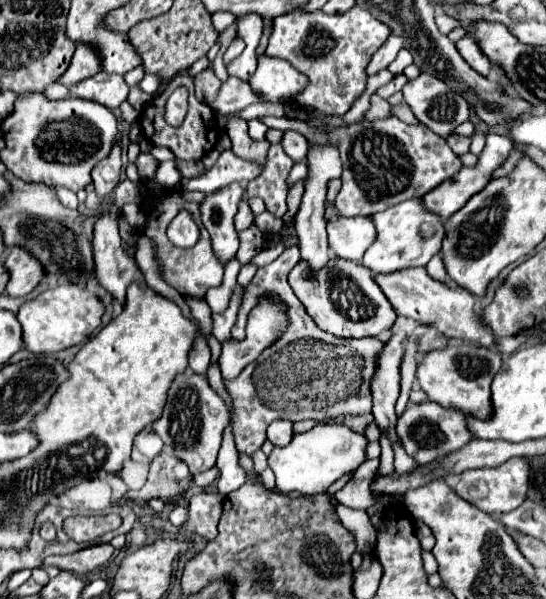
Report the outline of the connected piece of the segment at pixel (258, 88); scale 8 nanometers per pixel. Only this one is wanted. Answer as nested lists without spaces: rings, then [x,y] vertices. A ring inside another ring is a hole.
[[[262,56],[258,68],[250,78],[250,86],[266,102],[294,102],[300,92],[308,86],[308,78],[292,68],[286,60]]]

